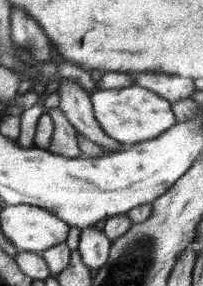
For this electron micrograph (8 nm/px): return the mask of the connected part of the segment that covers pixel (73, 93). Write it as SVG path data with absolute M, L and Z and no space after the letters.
M65 78L58 90L61 96L58 108L78 133L102 149L106 147L113 152L118 152L123 147L119 141L109 137L95 120L90 94L79 85L76 79Z

